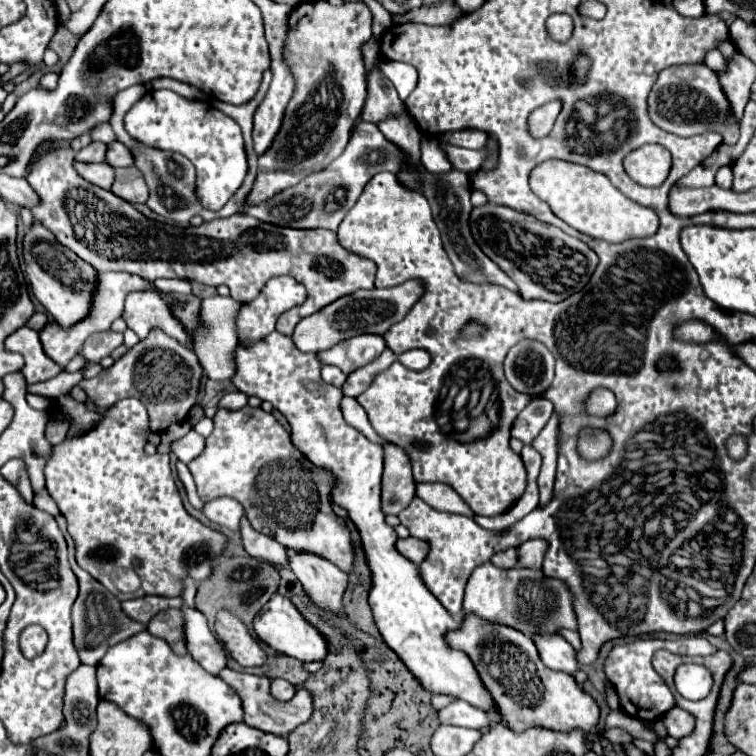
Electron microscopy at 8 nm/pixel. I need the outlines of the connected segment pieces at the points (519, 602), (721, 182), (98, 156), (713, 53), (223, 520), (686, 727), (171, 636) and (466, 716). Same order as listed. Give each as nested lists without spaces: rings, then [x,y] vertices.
[[[483,563],[477,567],[467,583],[463,611],[477,613],[483,619],[493,619],[505,623],[509,627],[517,627],[525,635],[533,635],[533,631],[553,631],[567,627],[575,629],[575,615],[571,605],[571,593],[565,583],[557,579],[549,579],[545,585],[545,575],[533,569],[499,569],[493,563]]]
[[[727,165],[727,167],[721,167],[721,169],[717,171],[715,183],[717,183],[719,187],[731,189],[731,185],[733,185],[733,173],[731,173],[731,167],[729,167],[729,165]]]
[[[93,141],[91,145],[87,145],[81,151],[77,151],[77,161],[103,163],[105,161],[105,153],[107,153],[107,145],[99,143],[99,141]]]
[[[713,49],[706,54],[705,65],[716,72],[721,72],[726,69],[726,60],[718,49]]]
[[[217,497],[203,505],[203,513],[213,523],[221,523],[221,525],[229,527],[231,531],[237,531],[237,523],[243,515],[243,507],[241,507],[241,503],[237,503],[231,497]]]
[[[681,707],[671,709],[661,721],[665,723],[669,735],[675,737],[675,739],[683,739],[683,737],[691,735],[693,729],[695,729],[695,717]]]
[[[169,609],[163,613],[157,613],[153,621],[149,621],[147,631],[151,635],[157,635],[165,639],[177,655],[187,655],[187,643],[185,643],[185,619],[183,611]]]
[[[455,701],[447,705],[445,709],[439,711],[439,717],[441,717],[441,723],[445,725],[459,725],[469,729],[483,729],[491,725],[487,711],[473,707],[467,701]]]

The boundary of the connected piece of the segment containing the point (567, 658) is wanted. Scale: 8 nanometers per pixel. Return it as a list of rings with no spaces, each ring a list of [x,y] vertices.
[[[535,633],[533,643],[539,651],[541,661],[555,669],[555,671],[565,671],[565,673],[575,673],[577,671],[577,661],[575,661],[575,649],[561,637],[553,633]]]

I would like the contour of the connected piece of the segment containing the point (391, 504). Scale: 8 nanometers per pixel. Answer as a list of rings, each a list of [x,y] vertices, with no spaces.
[[[385,443],[383,451],[385,451],[385,471],[383,471],[383,491],[381,491],[383,513],[397,515],[415,497],[411,457],[403,447],[395,443]]]

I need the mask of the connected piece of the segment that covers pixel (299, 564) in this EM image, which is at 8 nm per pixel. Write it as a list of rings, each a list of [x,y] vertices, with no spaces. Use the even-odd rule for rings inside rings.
[[[287,551],[289,567],[303,583],[311,601],[329,611],[343,611],[343,593],[347,587],[347,573],[335,563],[307,551]]]

